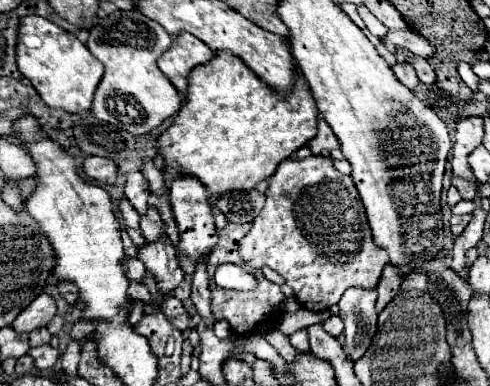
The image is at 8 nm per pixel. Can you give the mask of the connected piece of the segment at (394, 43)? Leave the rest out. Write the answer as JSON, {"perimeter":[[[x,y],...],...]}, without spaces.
{"perimeter":[[[412,29],[388,31],[382,41],[384,41],[384,45],[386,45],[392,53],[396,51],[396,47],[406,47],[408,51],[412,51],[412,53],[424,57],[424,59],[434,53],[434,47],[432,47],[424,37],[420,37],[418,33],[414,33]]]}

